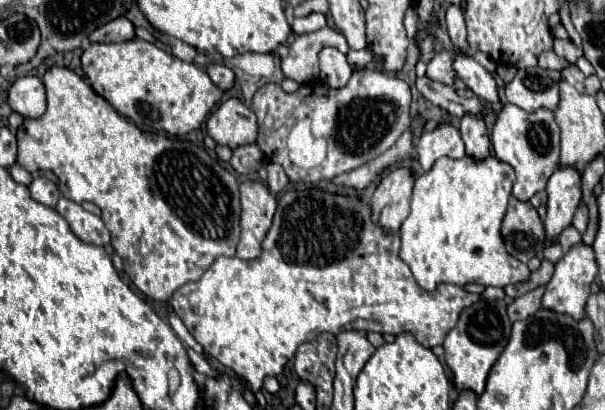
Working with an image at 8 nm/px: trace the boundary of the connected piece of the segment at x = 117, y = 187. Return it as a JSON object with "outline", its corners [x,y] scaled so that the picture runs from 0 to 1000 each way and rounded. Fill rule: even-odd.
{"outline":[[[84,163],[71,183],[78,222],[74,280],[41,290],[28,315],[28,398],[51,424],[88,417],[104,480],[131,495],[150,490],[167,505],[170,544],[183,563],[183,598],[203,632],[203,656],[223,700],[250,729],[276,734],[299,695],[326,685],[362,627],[385,627],[395,593],[395,451],[392,437],[336,359],[283,339],[266,324],[240,324],[200,285],[164,237],[137,188],[111,163]]]}

